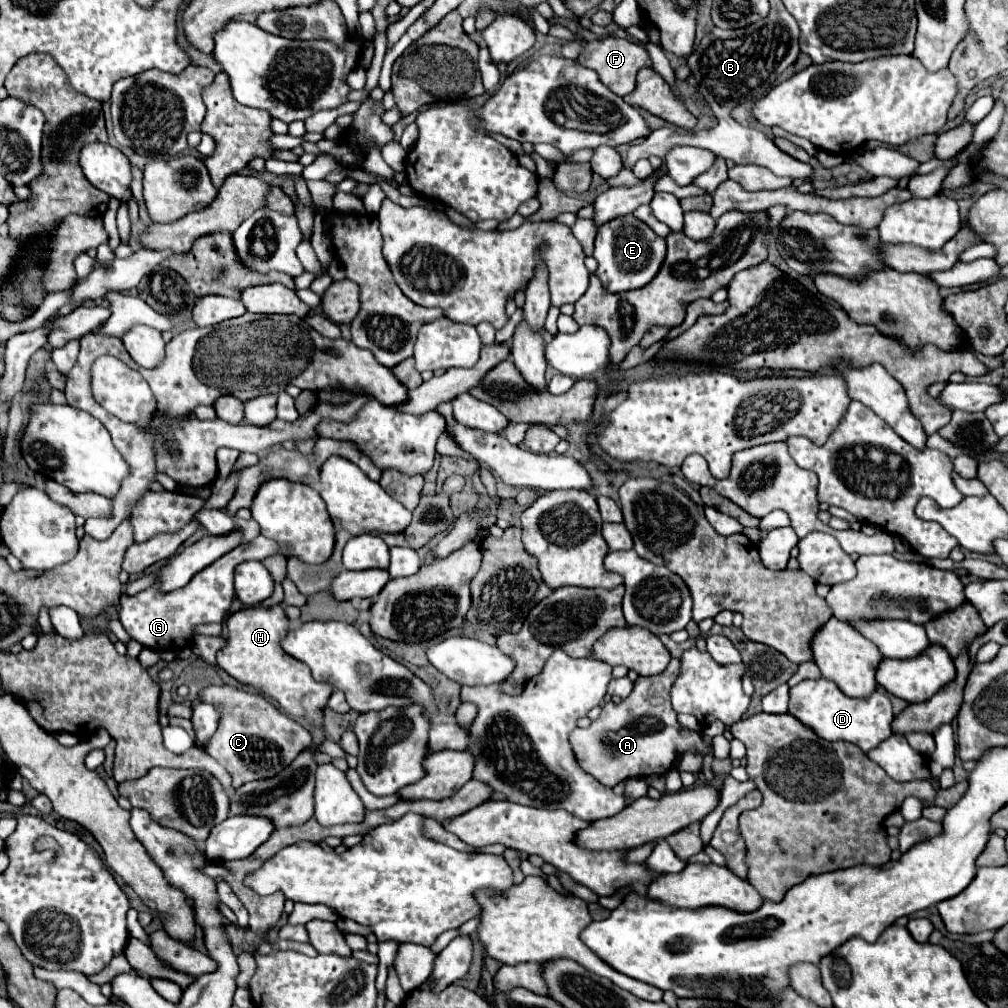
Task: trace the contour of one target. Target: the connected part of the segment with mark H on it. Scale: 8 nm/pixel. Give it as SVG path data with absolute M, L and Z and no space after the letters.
M281 605L273 607L245 607L227 617L227 645L221 649L223 655L217 655L217 665L235 677L239 683L255 687L265 697L271 697L273 703L283 709L287 715L299 719L307 719L313 723L313 743L323 741L323 719L321 711L327 705L327 699L333 693L329 683L315 681L309 673L307 665L301 665L295 657L281 649L281 637L289 633L289 617L285 615Z

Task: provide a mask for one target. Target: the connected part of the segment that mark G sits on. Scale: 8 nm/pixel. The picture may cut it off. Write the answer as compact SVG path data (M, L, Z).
M257 537L249 543L241 543L233 551L219 557L213 565L199 571L197 577L193 577L185 587L163 593L157 585L137 593L137 595L121 595L121 609L119 619L125 627L125 631L131 635L131 639L139 641L143 647L153 651L179 651L185 645L191 645L191 639L197 635L197 627L205 623L223 623L225 615L231 609L231 603L235 599L233 589L233 569L237 563L257 559L263 561L269 555L277 555L281 549L277 549L275 541L269 541L267 537Z

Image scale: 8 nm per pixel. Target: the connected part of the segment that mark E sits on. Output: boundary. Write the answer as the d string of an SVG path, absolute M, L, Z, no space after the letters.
M625 215L625 217L617 217L597 229L593 257L599 263L597 277L609 291L617 293L617 291L639 289L657 275L657 271L665 259L665 239L657 237L637 217Z

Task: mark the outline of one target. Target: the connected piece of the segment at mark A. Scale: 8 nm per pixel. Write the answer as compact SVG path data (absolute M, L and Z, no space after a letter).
M671 659L669 667L655 675L655 677L637 677L635 685L633 685L633 691L627 699L619 701L619 703L605 703L605 707L601 709L601 715L597 721L593 721L587 729L575 729L571 733L571 745L573 745L573 751L575 751L575 757L579 761L579 765L591 773L599 783L607 785L607 787L613 787L617 785L619 781L627 779L627 777L647 777L647 775L665 775L675 759L687 751L695 751L699 755L703 755L703 739L699 733L693 733L685 727L681 727L677 723L677 713L673 711L671 703L669 703L669 689L677 677L681 669L681 661L679 659Z

